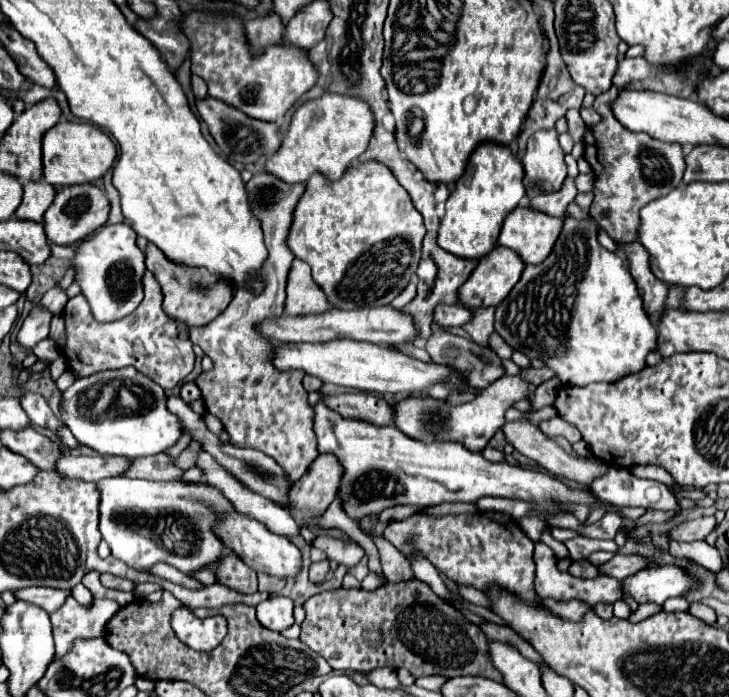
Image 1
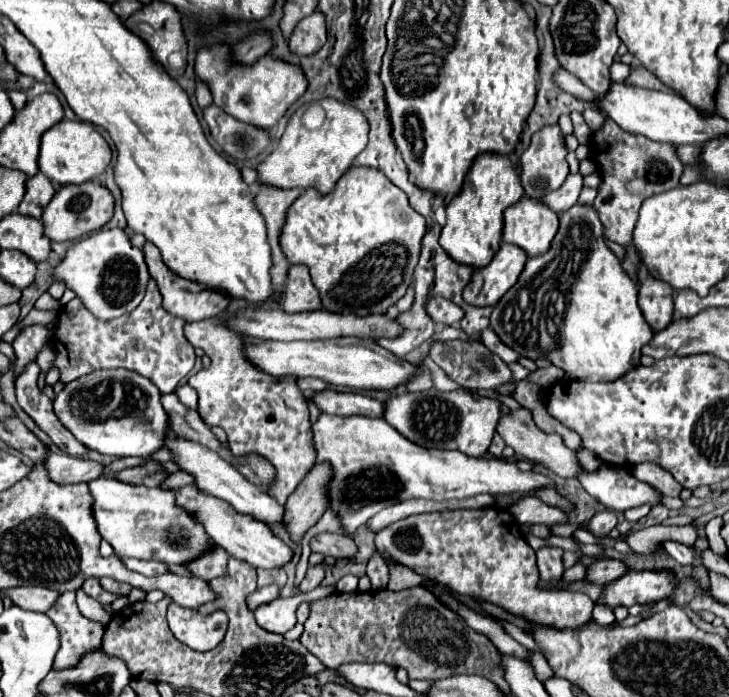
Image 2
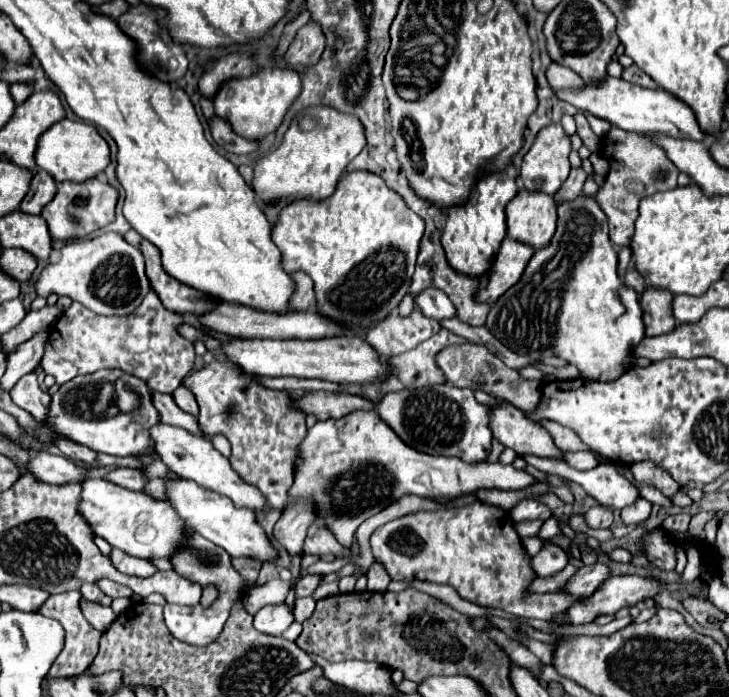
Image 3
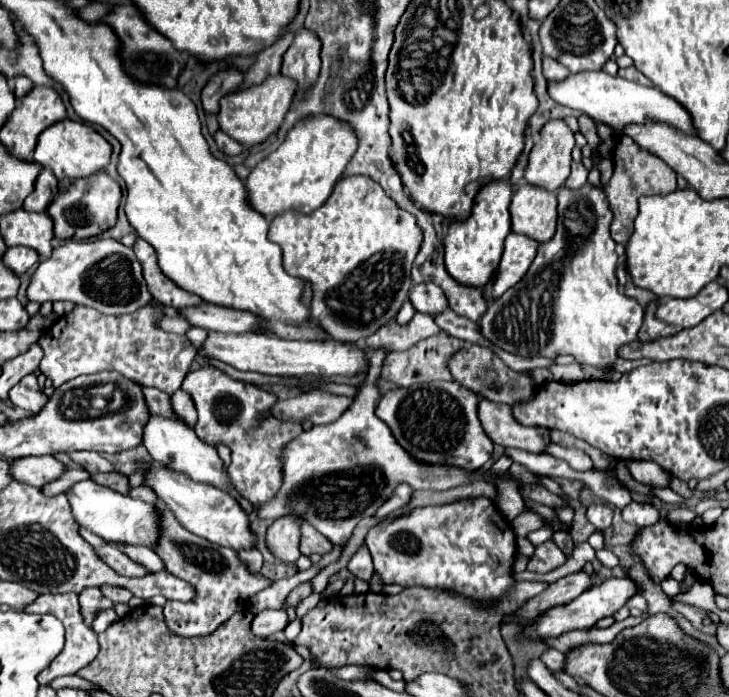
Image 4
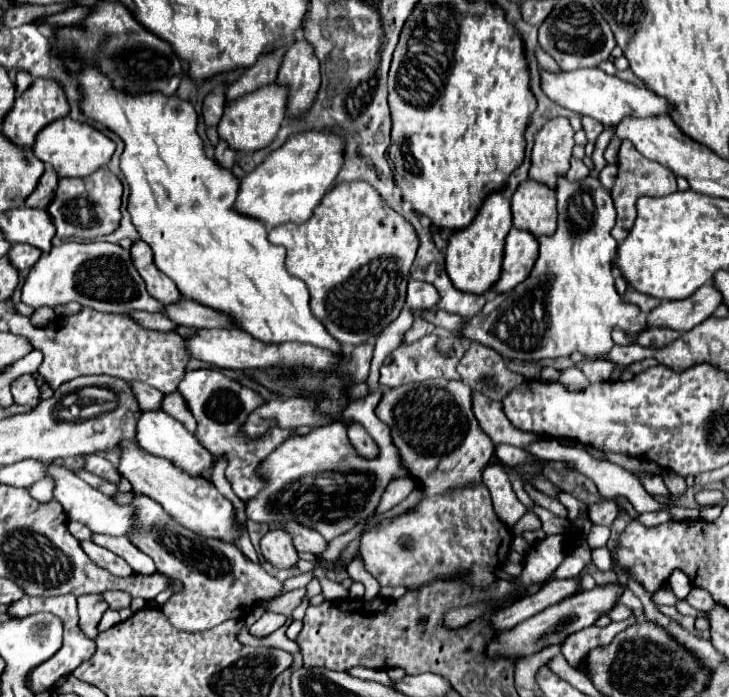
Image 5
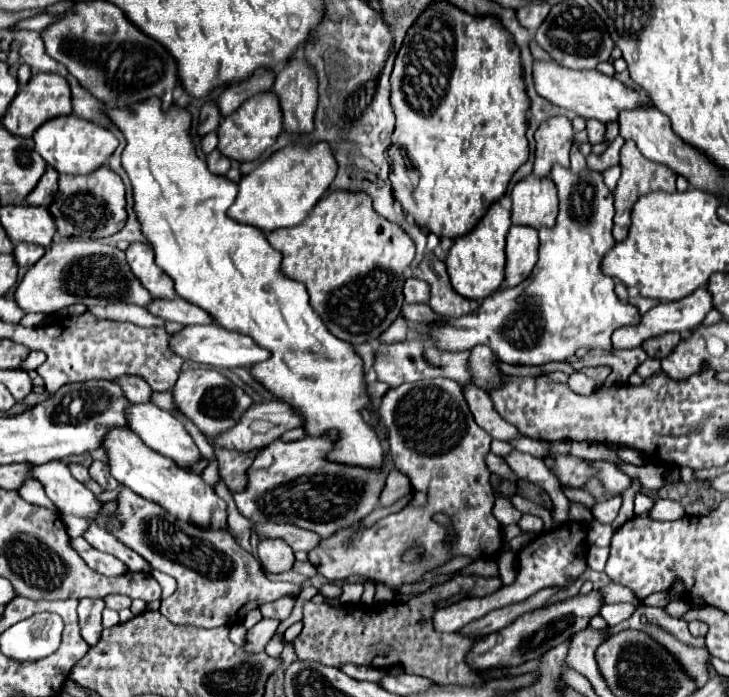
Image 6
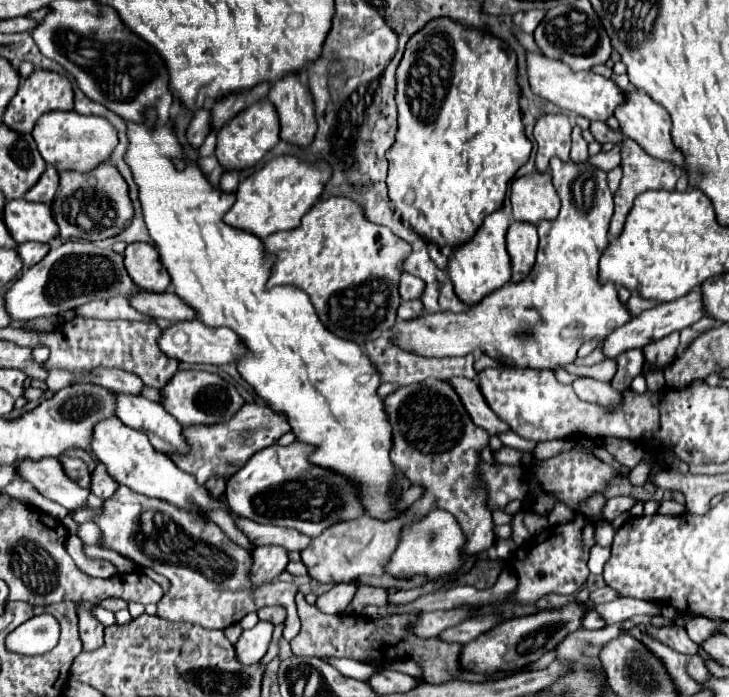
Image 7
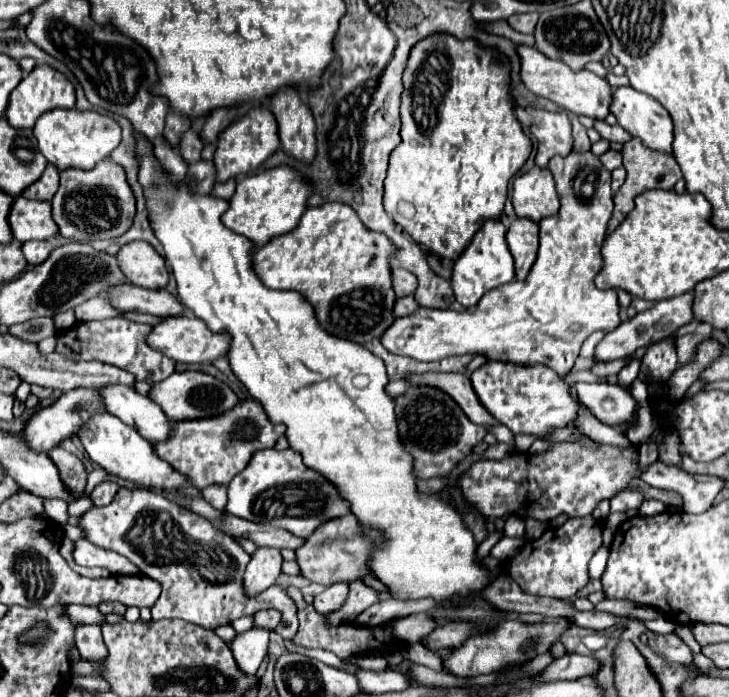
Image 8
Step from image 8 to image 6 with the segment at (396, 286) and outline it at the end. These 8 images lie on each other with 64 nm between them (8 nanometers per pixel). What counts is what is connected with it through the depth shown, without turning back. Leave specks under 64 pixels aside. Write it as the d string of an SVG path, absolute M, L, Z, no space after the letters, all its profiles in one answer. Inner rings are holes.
M406 278L404 282L404 300L408 304L416 304L416 302L428 302L428 284L424 284L424 280L418 278Z

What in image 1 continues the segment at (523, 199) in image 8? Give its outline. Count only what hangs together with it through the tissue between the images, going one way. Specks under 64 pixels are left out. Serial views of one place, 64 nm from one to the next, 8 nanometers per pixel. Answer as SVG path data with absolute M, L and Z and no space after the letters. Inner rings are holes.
M520 204L504 218L498 244L518 252L526 264L540 264L552 252L560 228L562 218Z

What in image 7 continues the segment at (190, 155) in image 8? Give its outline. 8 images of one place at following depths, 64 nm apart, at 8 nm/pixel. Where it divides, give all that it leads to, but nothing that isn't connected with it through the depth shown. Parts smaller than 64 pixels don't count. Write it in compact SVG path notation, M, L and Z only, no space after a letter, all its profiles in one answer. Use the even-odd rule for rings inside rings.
M202 108L202 110L198 110L198 112L194 114L194 118L190 120L190 126L188 126L188 130L186 130L188 144L190 144L194 150L198 150L198 148L202 146L204 138L208 136L208 132L210 132L210 112Z

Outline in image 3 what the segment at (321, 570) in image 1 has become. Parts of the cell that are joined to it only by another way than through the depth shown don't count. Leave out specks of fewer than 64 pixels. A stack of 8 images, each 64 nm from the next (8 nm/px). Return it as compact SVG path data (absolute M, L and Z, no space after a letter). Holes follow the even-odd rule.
M306 574L306 576L294 586L296 598L312 596L312 592L318 588L318 584L320 584L320 576L318 576L318 574Z

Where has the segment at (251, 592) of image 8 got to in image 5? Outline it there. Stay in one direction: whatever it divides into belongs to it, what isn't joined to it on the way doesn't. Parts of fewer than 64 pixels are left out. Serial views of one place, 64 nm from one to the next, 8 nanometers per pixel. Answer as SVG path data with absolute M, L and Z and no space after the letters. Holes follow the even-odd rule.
M274 526L264 534L264 538L260 540L260 550L266 562L278 570L292 568L298 562L298 552L290 536L280 526Z

